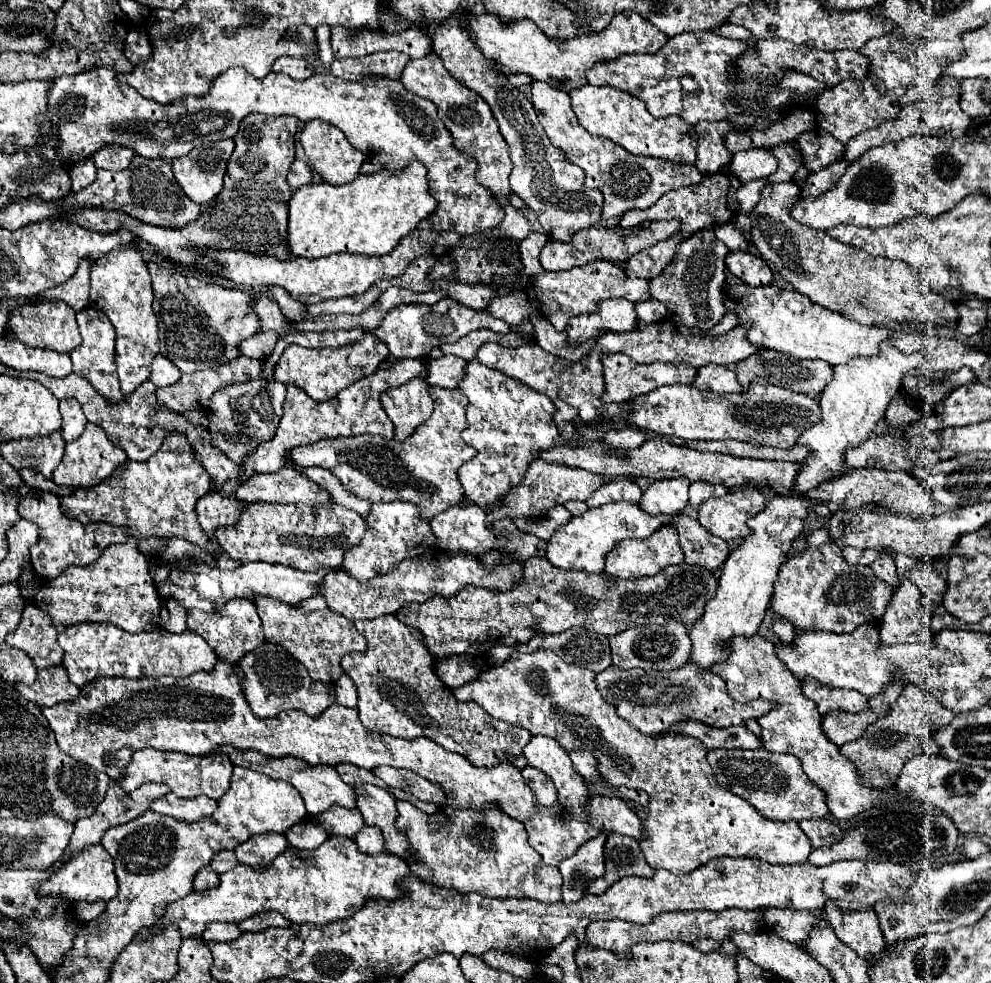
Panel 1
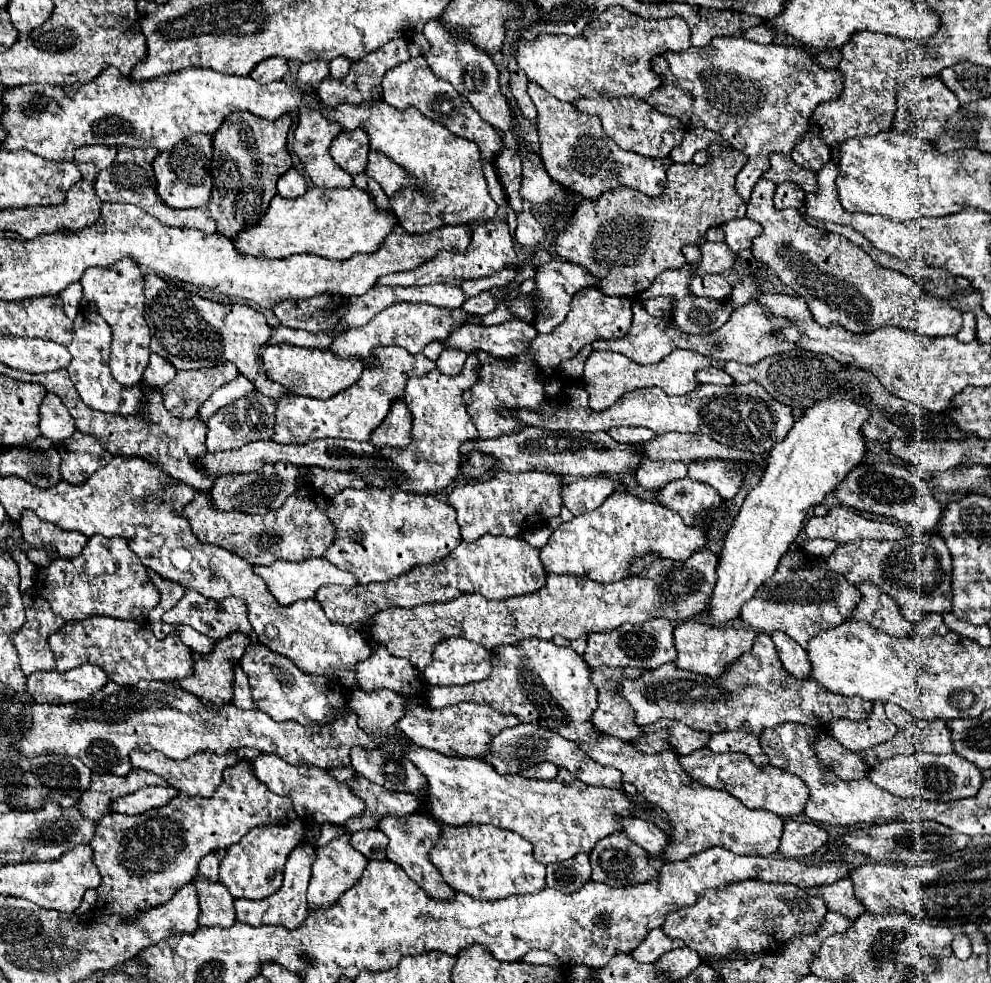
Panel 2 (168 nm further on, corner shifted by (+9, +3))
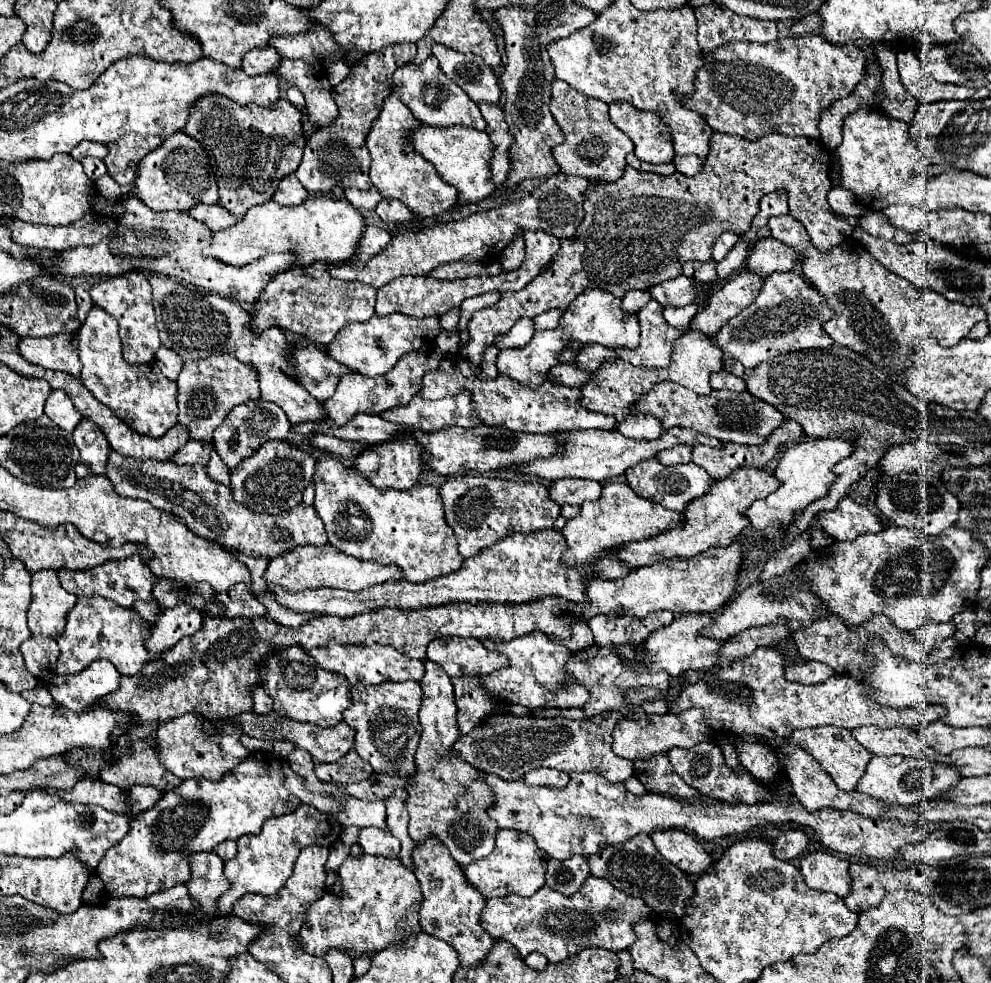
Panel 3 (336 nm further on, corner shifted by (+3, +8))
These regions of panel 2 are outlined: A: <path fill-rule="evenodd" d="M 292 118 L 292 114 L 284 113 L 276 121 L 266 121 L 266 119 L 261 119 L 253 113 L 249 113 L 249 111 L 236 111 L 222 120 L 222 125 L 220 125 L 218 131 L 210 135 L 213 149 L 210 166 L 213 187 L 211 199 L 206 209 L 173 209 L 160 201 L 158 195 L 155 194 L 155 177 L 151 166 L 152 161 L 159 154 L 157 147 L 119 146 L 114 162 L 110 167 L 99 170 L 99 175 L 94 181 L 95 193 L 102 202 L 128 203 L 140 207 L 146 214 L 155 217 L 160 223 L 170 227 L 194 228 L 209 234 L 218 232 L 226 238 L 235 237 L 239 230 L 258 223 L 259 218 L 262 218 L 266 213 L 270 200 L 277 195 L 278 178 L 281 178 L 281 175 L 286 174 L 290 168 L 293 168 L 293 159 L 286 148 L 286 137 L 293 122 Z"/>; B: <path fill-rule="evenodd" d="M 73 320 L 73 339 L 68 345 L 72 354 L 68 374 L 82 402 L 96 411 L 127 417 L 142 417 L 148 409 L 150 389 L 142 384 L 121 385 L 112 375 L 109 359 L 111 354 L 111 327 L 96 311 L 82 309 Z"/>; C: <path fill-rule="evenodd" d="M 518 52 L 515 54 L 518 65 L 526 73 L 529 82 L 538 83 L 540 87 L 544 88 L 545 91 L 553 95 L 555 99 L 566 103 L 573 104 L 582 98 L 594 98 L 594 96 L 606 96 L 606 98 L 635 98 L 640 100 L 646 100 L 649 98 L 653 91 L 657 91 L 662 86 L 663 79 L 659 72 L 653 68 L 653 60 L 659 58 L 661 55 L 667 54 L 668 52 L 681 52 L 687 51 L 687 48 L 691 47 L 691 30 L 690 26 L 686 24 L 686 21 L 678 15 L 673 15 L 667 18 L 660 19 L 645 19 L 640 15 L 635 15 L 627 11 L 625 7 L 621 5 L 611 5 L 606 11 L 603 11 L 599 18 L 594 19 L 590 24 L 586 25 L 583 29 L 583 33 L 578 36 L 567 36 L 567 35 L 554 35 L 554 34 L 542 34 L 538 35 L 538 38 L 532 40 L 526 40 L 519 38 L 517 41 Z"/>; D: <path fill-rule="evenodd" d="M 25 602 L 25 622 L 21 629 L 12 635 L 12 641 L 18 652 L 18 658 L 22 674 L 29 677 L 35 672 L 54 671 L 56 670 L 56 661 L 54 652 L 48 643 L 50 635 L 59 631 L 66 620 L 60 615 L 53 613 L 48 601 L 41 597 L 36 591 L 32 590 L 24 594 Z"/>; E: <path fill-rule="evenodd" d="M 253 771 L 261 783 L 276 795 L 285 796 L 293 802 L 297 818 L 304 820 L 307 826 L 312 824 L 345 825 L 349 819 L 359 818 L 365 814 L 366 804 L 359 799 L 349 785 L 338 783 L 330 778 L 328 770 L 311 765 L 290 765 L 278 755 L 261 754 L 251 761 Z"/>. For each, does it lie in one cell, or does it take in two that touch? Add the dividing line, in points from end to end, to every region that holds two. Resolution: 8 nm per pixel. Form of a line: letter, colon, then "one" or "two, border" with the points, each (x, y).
A: two, border (206, 209), (216, 221), (217, 231)
B: one
C: one
D: one
E: one

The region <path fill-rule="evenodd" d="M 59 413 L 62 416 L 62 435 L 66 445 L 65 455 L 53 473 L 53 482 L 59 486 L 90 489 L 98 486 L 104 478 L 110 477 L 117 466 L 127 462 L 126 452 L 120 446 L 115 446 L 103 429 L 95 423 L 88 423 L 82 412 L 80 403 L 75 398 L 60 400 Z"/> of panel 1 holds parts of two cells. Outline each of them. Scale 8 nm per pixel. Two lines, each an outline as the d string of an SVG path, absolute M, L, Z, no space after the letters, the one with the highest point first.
M75 398L60 400L59 413L62 416L60 427L65 442L71 442L79 438L88 423L80 403Z
M87 423L79 438L66 445L65 455L55 468L52 479L59 486L90 489L92 486L98 486L104 478L110 477L113 470L127 460L126 452L120 446L115 446L103 429L95 423Z

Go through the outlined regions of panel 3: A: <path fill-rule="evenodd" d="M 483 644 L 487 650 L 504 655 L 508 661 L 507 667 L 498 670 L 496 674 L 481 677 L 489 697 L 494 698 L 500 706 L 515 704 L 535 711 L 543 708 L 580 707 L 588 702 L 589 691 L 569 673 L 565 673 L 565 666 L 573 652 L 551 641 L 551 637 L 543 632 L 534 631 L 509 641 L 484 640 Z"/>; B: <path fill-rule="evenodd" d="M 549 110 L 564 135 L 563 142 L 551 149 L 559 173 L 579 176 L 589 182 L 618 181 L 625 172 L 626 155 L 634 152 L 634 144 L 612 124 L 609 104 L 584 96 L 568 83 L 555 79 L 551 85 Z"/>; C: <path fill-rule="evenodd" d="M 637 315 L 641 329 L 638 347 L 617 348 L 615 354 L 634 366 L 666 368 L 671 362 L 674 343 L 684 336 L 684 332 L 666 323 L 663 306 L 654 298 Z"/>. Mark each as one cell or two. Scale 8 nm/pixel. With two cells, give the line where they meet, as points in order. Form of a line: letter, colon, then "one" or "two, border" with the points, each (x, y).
A: one
B: one
C: one

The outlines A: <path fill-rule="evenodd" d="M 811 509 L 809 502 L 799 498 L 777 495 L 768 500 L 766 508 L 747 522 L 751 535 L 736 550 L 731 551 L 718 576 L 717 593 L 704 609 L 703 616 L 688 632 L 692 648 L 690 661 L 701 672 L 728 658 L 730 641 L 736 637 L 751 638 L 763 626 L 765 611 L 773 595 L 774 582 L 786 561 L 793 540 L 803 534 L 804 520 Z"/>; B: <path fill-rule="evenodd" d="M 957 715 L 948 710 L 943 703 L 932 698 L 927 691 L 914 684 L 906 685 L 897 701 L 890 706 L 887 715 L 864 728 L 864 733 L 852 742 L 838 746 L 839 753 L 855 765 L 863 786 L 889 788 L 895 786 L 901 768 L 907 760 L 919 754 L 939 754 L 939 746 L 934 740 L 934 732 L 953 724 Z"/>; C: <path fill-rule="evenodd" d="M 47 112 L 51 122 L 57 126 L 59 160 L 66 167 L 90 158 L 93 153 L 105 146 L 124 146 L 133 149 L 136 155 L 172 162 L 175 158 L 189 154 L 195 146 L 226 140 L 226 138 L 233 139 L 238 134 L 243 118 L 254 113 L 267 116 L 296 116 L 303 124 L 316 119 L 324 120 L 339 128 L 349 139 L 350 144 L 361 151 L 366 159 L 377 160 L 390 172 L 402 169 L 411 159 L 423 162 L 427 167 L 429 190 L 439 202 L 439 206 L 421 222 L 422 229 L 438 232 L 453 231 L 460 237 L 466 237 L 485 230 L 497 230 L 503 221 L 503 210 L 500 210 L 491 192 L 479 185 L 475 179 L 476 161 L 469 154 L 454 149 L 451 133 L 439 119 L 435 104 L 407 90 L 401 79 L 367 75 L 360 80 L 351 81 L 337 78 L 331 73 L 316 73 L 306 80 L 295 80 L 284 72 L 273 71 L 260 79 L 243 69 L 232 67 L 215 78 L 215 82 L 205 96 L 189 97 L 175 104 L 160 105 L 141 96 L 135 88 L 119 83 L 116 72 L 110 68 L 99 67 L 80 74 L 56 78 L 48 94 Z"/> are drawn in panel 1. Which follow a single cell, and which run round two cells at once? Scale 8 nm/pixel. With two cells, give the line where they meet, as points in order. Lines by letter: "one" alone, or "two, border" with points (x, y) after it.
A: one
B: one
C: one

